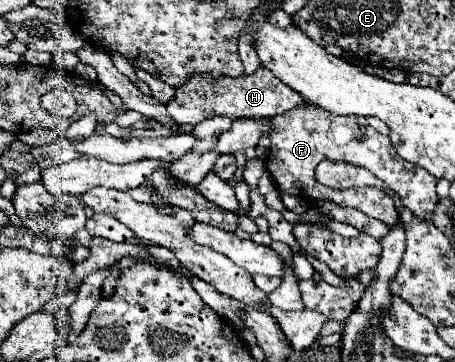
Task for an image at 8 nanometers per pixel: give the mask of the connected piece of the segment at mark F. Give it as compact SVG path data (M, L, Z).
M298 106L282 116L272 118L274 132L272 132L272 146L266 156L266 168L272 174L280 192L298 196L304 200L330 200L338 206L356 208L362 214L376 218L388 226L396 222L396 210L390 196L376 188L350 188L350 190L332 190L316 182L314 170L322 160L334 162L348 162L354 166L370 166L370 172L376 174L394 194L400 198L402 206L408 208L416 218L430 222L436 208L436 178L420 168L412 166L410 162L402 160L390 138L382 136L374 128L368 126L364 116L338 116L328 110L316 106Z

